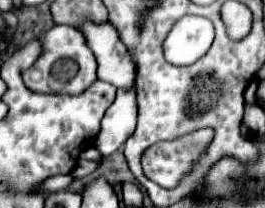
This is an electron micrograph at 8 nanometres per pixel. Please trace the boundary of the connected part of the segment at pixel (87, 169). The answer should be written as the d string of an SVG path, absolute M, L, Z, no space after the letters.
M81 160L80 164L76 163L71 175L74 178L82 178L94 172L97 167L98 164L94 161Z

